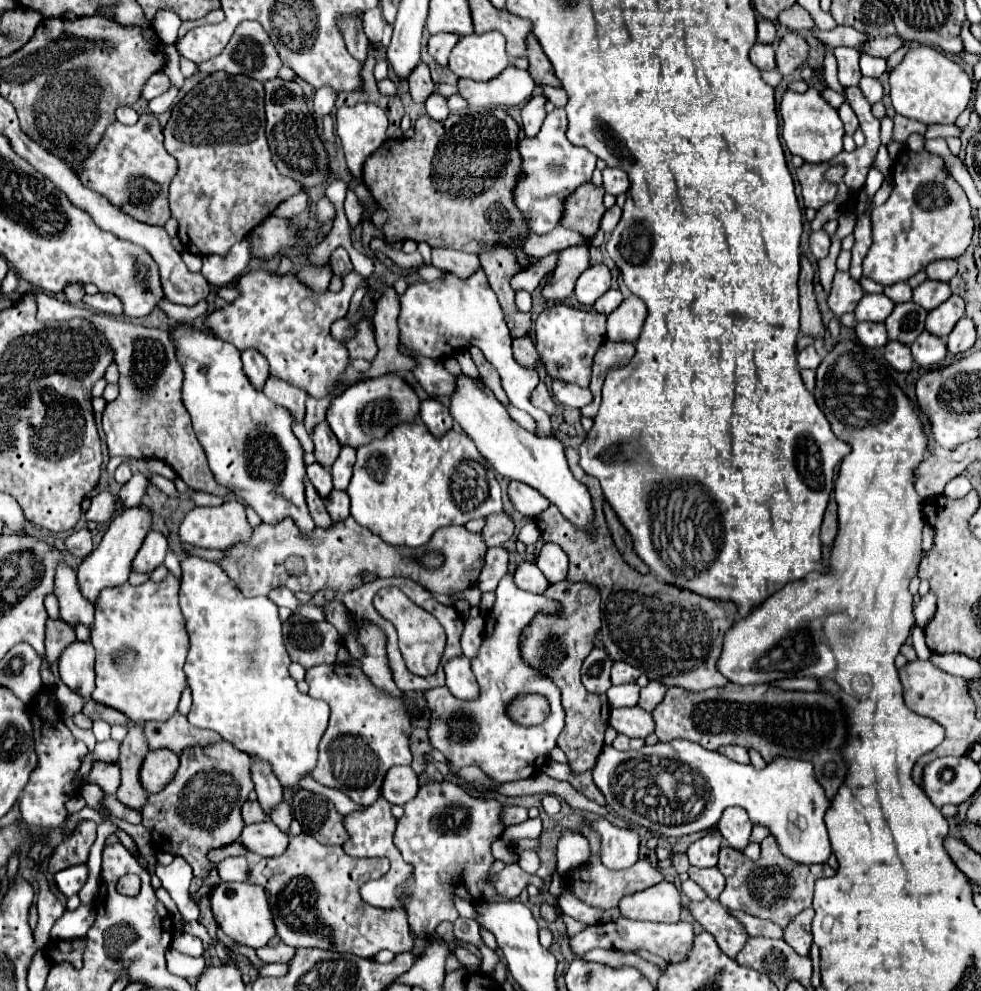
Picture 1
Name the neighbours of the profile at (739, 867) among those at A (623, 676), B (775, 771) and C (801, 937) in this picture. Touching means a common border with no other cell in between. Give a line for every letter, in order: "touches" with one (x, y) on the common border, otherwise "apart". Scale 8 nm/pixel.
A: apart
B: touches (790, 856)
C: touches (795, 915)

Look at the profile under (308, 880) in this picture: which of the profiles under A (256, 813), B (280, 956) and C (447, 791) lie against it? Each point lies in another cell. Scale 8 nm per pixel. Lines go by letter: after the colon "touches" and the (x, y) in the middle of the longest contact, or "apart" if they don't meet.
A: apart
B: touches (285, 942)
C: touches (406, 919)

